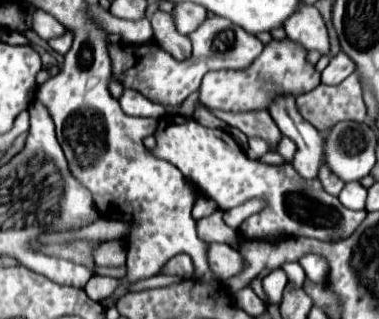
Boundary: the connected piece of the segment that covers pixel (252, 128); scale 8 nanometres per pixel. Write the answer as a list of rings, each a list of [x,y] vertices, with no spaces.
[[[197,103],[195,105],[195,109],[199,109],[199,107],[203,107],[203,109],[207,109],[207,111],[211,111],[215,117],[219,117],[221,121],[225,121],[227,125],[231,125],[231,127],[235,127],[235,129],[241,129],[245,135],[257,135],[257,137],[263,137],[265,141],[269,141],[271,143],[271,149],[275,149],[277,147],[277,143],[279,143],[279,139],[281,139],[281,133],[279,133],[279,129],[277,129],[277,125],[273,123],[273,119],[269,117],[269,111],[267,109],[257,109],[257,111],[243,111],[243,113],[225,113],[225,111],[221,111],[221,109],[209,109],[209,107],[205,107],[203,103]]]

